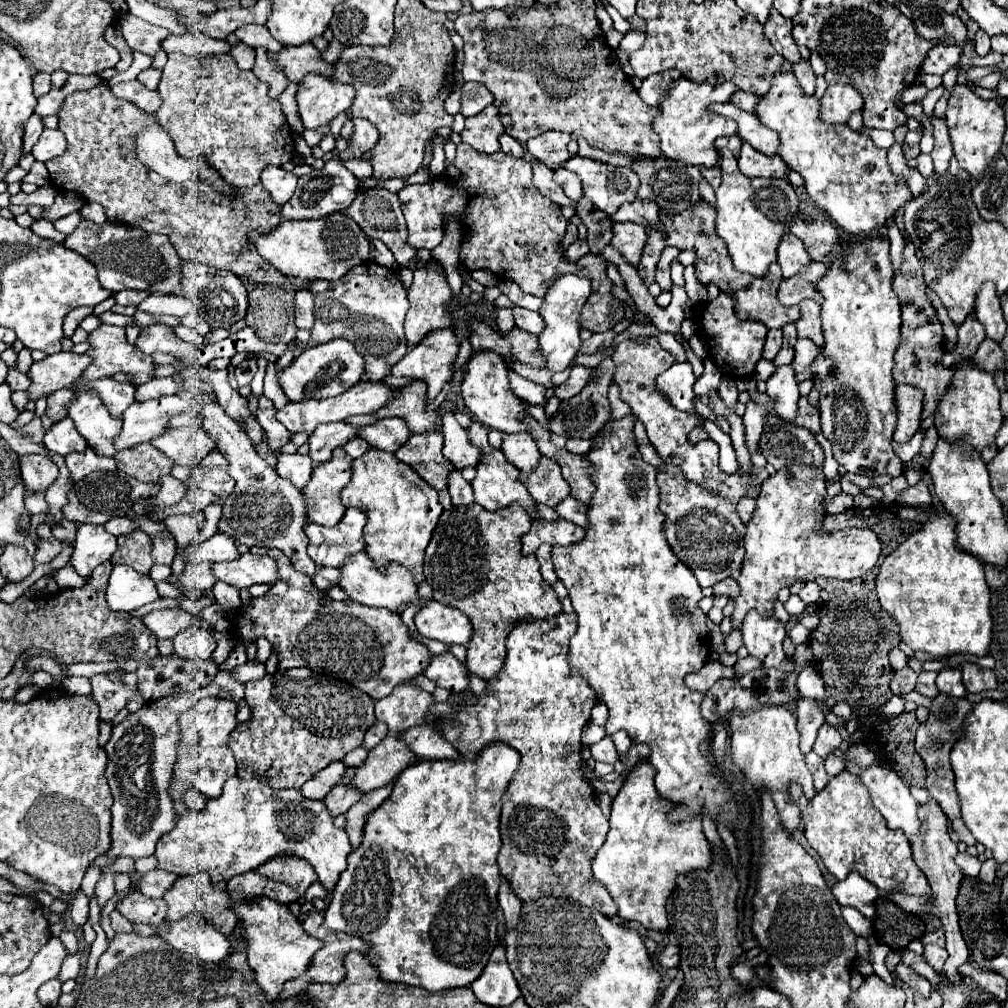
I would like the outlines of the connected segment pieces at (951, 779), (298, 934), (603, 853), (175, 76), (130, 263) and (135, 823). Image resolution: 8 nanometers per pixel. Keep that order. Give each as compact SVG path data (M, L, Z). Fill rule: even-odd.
M937 695L933 699L931 709L929 709L927 721L919 725L917 737L915 737L915 749L923 757L925 767L927 767L927 791L939 803L943 813L949 817L951 827L955 829L959 841L965 841L967 845L975 845L977 841L973 839L973 835L965 827L961 813L959 813L959 797L957 797L957 791L955 791L955 775L951 771L949 753L951 753L953 745L957 743L957 739L965 733L963 725L965 725L965 719L971 715L971 711L973 711L973 703L969 699L953 699L949 695Z
M267 897L243 899L243 901L231 899L231 909L239 921L237 927L243 929L245 953L247 953L249 967L255 971L255 983L263 989L269 1001L277 1001L283 989L283 983L299 977L305 971L305 967L309 965L309 959L321 947L321 941L305 935L301 931L299 919L293 917L287 907Z
M649 763L637 765L629 777L625 779L621 791L613 799L611 805L611 829L607 833L607 841L601 845L597 857L593 859L593 877L609 891L611 899L619 909L619 917L627 921L639 921L645 929L665 931L669 929L669 917L665 903L677 887L677 875L687 875L693 871L707 871L713 861L711 847L703 835L701 819L691 819L689 823L669 823L665 819L665 811L669 811L669 803L657 795L653 785L653 767Z
M169 53L163 67L163 77L157 87L161 95L161 107L155 111L157 121L169 131L175 151L181 157L205 157L207 163L219 171L227 185L253 187L259 183L259 175L265 167L283 163L295 157L293 133L287 125L285 113L277 99L269 97L269 83L255 77L253 71L241 71L229 53L191 57L185 53Z
M109 220L103 225L83 221L63 241L63 245L89 259L97 267L99 283L113 293L123 289L137 289L137 291L149 291L161 295L181 295L183 291L181 285L183 259L177 255L167 235L137 231L133 227Z
M219 671L213 679L213 683L209 683L207 687L203 687L201 691L193 691L193 693L185 693L185 695L171 695L165 699L157 699L153 703L145 703L137 713L129 713L125 721L121 721L119 725L113 727L113 735L109 739L109 743L105 745L107 757L109 757L109 765L105 769L111 793L113 793L113 829L111 829L111 849L109 855L111 857L121 857L121 855L131 855L133 859L151 855L155 851L157 841L175 827L175 809L171 803L171 797L167 793L167 787L171 783L171 771L173 771L173 763L175 763L175 755L177 755L177 741L179 741L179 725L177 725L177 717L187 711L189 707L193 707L193 703L197 703L201 697L205 695L223 695L229 693L233 697L235 703L243 701L243 685L237 683L229 671Z

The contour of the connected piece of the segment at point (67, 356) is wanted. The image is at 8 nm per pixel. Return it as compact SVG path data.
M61 351L55 355L47 355L43 361L33 361L29 369L29 377L33 381L33 387L29 387L27 391L29 397L39 399L41 395L71 387L71 383L83 373L89 363L89 355L77 355L73 351Z

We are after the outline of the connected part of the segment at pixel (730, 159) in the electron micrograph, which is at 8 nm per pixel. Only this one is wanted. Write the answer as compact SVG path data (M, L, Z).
M719 151L719 155L721 155L719 165L723 173L723 183L715 191L717 235L725 239L733 265L739 271L751 273L753 277L765 277L769 265L775 263L777 259L777 247L781 237L789 233L789 227L793 225L793 219L799 211L799 197L785 177L749 179L739 171L737 159L731 155L731 151Z

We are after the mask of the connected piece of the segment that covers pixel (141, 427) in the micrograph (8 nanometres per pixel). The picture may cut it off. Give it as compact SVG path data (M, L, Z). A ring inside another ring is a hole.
M179 395L149 399L149 401L135 401L125 415L123 429L115 439L114 446L117 450L131 448L135 443L151 441L163 435L169 427L173 415L179 415L189 409L189 403L183 401Z

